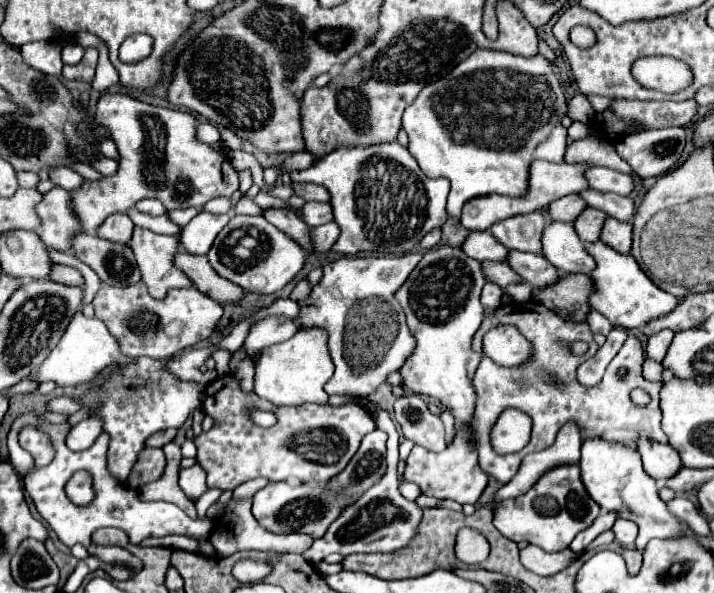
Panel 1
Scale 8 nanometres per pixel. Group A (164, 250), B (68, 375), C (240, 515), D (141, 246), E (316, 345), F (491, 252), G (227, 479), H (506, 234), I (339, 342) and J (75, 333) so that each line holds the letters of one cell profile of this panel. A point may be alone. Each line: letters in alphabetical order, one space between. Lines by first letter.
A D
B J
C
E
F
G
H
I

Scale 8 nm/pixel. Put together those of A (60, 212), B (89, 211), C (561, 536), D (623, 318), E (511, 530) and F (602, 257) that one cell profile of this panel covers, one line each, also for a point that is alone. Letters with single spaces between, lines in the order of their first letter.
A
B
C E
D F

